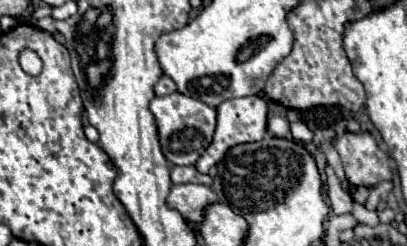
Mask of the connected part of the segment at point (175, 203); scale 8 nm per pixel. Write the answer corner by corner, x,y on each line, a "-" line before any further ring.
193,183
173,185
167,195
167,205
171,209
177,209
183,215
183,219
193,227
201,223
203,209
213,201
217,201
217,197
209,187

